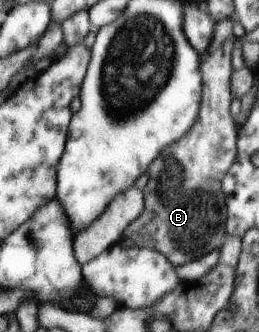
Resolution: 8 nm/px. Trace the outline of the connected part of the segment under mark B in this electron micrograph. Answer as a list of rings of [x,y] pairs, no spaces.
[[[222,19],[214,23],[210,45],[204,53],[197,53],[198,61],[202,57],[201,77],[201,103],[198,109],[197,119],[193,127],[184,133],[178,141],[166,145],[165,149],[156,159],[146,167],[146,174],[149,178],[142,188],[144,197],[143,210],[134,221],[131,221],[121,233],[120,240],[113,245],[122,245],[124,248],[139,247],[154,249],[164,255],[170,265],[182,265],[188,261],[194,261],[199,257],[213,252],[221,247],[225,235],[224,209],[225,197],[220,191],[220,182],[229,171],[236,156],[236,123],[230,117],[230,51],[232,51],[232,19]]]

